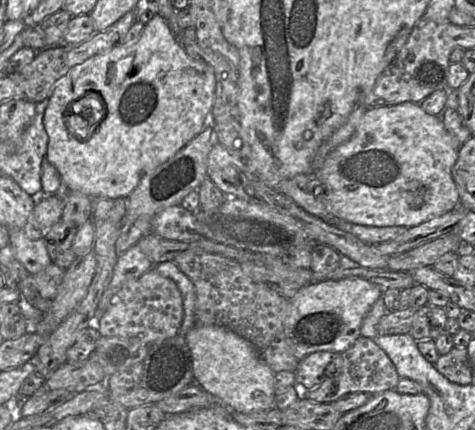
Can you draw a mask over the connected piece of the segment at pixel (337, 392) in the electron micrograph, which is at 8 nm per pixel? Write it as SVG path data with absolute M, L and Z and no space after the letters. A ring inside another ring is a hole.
M361 335L350 348L340 353L339 356L340 367L334 375L327 378L319 386L302 392L302 397L311 401L329 404L350 393L375 395L395 390L400 377L392 361L374 340Z

